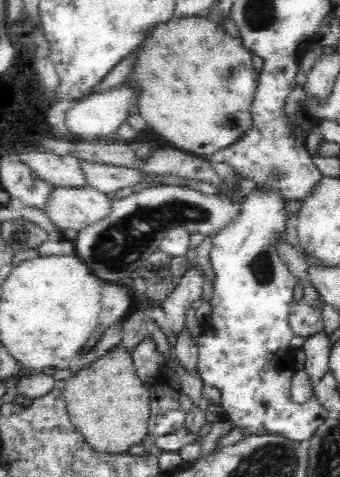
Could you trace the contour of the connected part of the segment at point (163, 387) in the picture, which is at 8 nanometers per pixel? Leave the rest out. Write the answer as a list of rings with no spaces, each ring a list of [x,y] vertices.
[[[151,335],[145,336],[141,342],[129,352],[137,376],[143,381],[151,396],[149,433],[155,436],[165,436],[179,430],[185,425],[186,413],[179,405],[179,395],[182,393],[181,379],[173,368],[167,366],[167,358],[157,350],[157,344]]]

